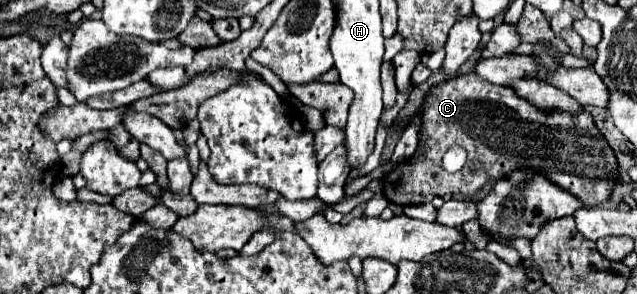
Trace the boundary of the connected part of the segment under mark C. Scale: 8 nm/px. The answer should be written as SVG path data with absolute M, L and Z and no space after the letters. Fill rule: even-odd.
M473 71L459 73L455 79L449 79L445 83L431 87L419 111L421 111L421 127L419 127L419 143L415 153L409 159L397 163L391 171L383 175L383 195L389 203L403 205L403 207L421 205L421 203L429 203L435 195L443 197L447 193L461 193L465 197L473 197L487 181L499 181L517 167L529 167L543 173L545 177L553 179L559 187L579 197L587 207L595 207L603 203L605 199L609 199L609 193L613 191L617 159L609 143L599 135L589 113L581 113L573 117L563 111L551 111L551 113L539 111L535 105L527 103L525 99L519 99L511 87L491 85L485 79L479 79L479 75L475 75ZM451 145L461 145L469 153L467 165L453 175L441 169L441 157Z

